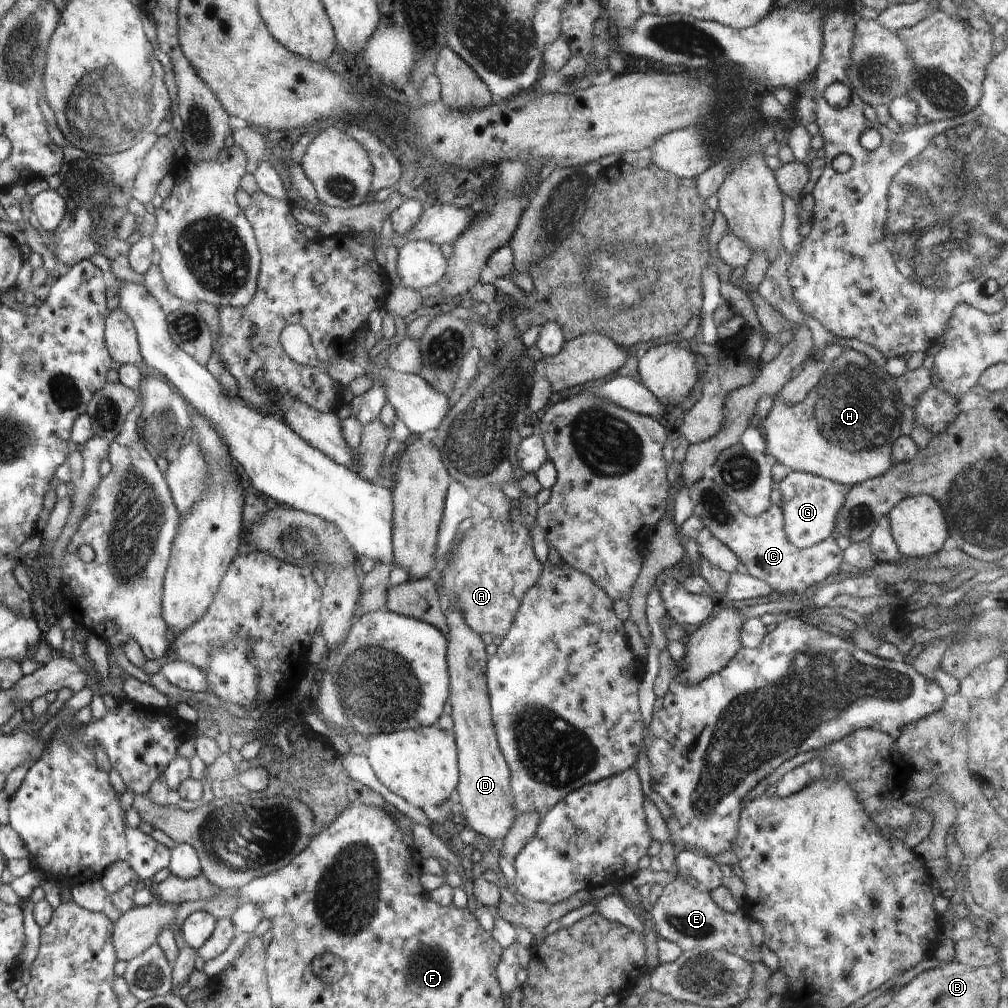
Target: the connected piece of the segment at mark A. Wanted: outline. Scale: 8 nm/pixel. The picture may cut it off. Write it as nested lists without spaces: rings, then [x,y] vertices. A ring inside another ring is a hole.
[[[486,514],[482,523],[474,525],[464,537],[445,554],[444,562],[438,566],[440,579],[437,582],[438,594],[448,598],[450,607],[458,607],[464,615],[466,624],[479,635],[492,634],[504,636],[521,605],[527,590],[540,578],[543,564],[536,559],[529,528],[520,520],[501,521]]]

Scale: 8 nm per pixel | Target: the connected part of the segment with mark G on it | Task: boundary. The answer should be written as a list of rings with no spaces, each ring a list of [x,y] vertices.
[[[791,471],[781,482],[779,507],[783,510],[784,530],[787,539],[799,549],[815,546],[833,532],[837,518],[848,496],[850,485],[843,485],[825,478],[802,471]]]

